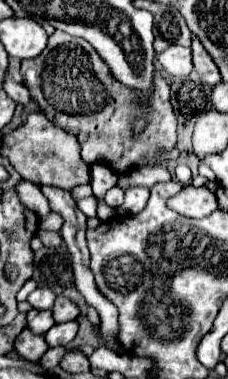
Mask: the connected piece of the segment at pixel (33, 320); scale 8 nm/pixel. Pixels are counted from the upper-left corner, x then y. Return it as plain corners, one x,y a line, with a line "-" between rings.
31,309
27,313
27,329
31,329
33,333
37,335
45,335
47,329
51,329
55,325
53,317
51,317
51,311
37,311
37,309

